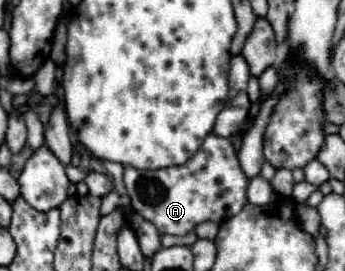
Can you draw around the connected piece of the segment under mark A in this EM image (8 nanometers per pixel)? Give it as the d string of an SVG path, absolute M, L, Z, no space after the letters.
M214 133L204 139L202 147L192 159L188 159L188 163L156 171L126 167L124 183L132 209L146 221L152 221L160 235L186 235L204 221L224 223L228 217L240 213L240 209L248 203L248 177L240 169L236 149L230 139L216 137Z

